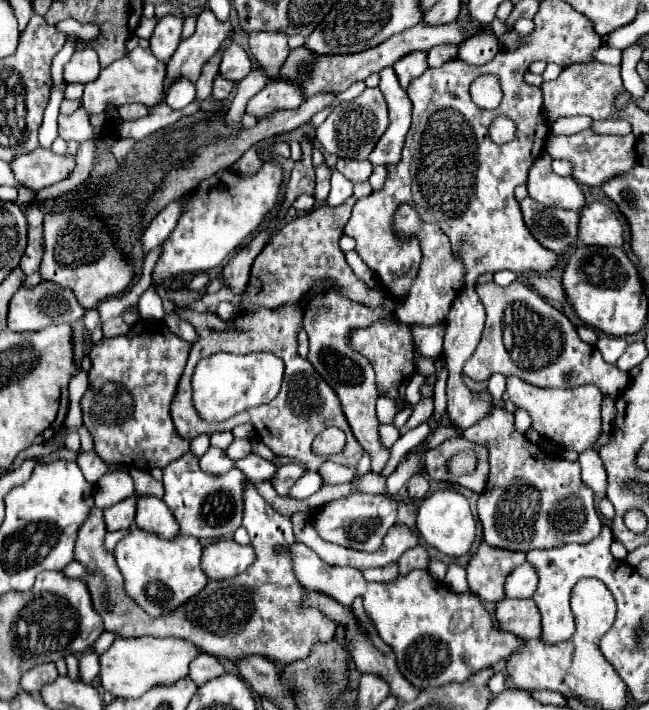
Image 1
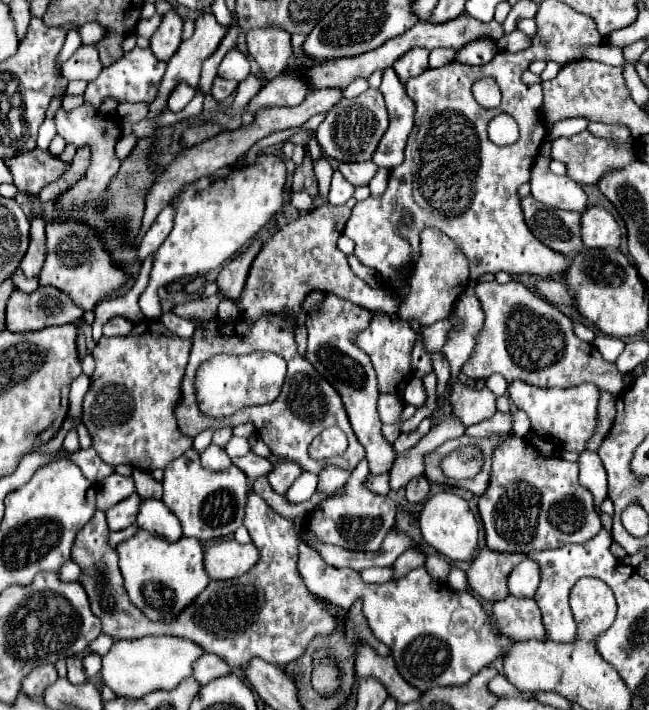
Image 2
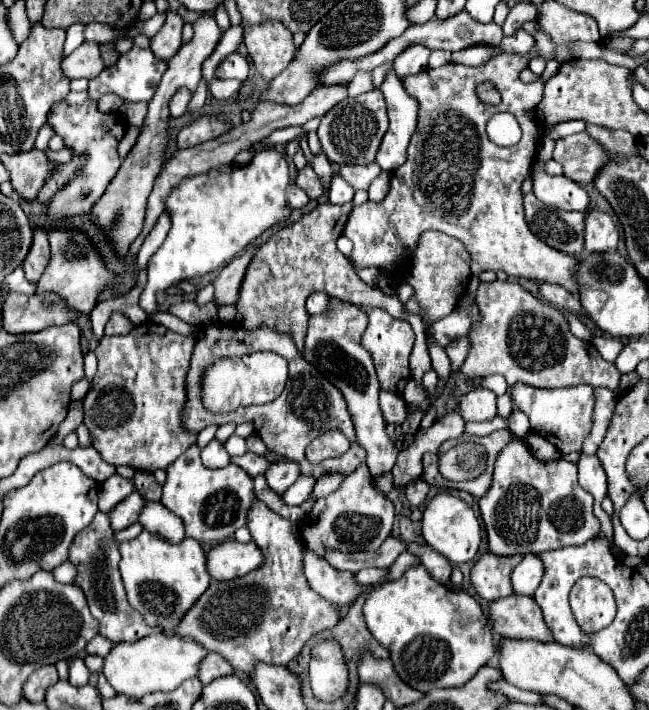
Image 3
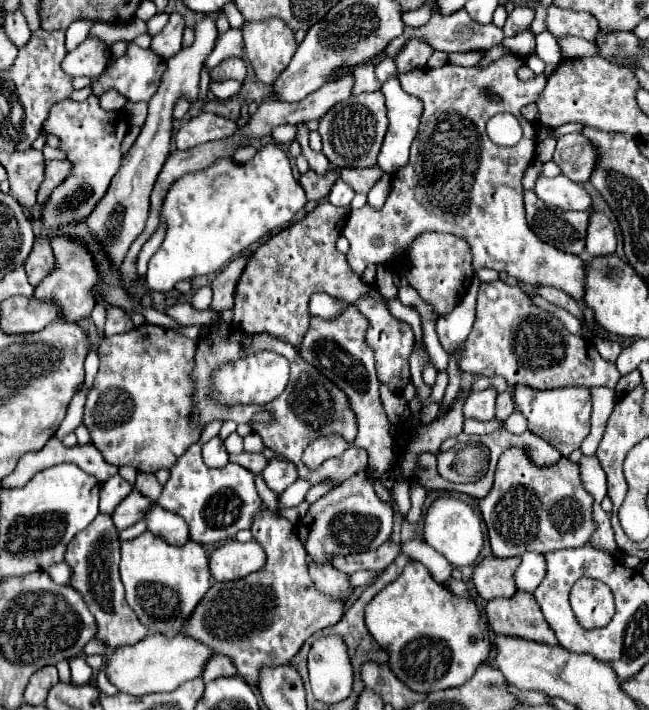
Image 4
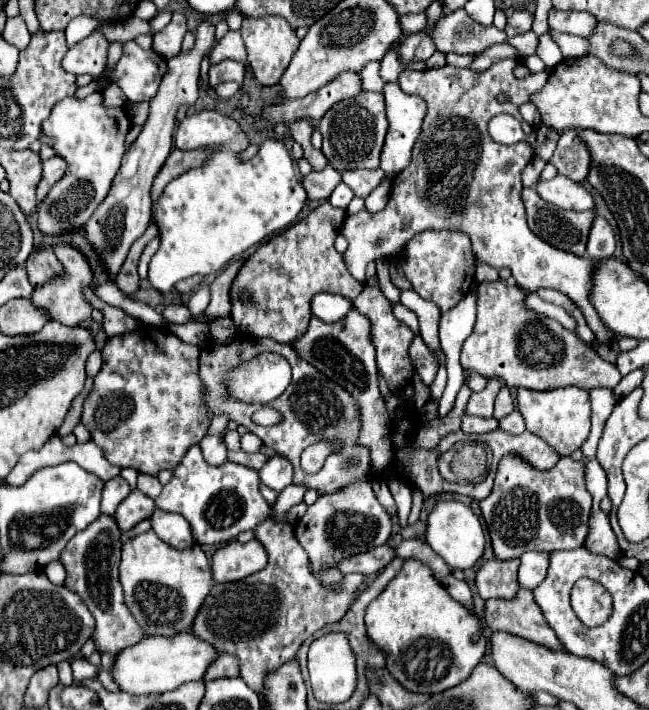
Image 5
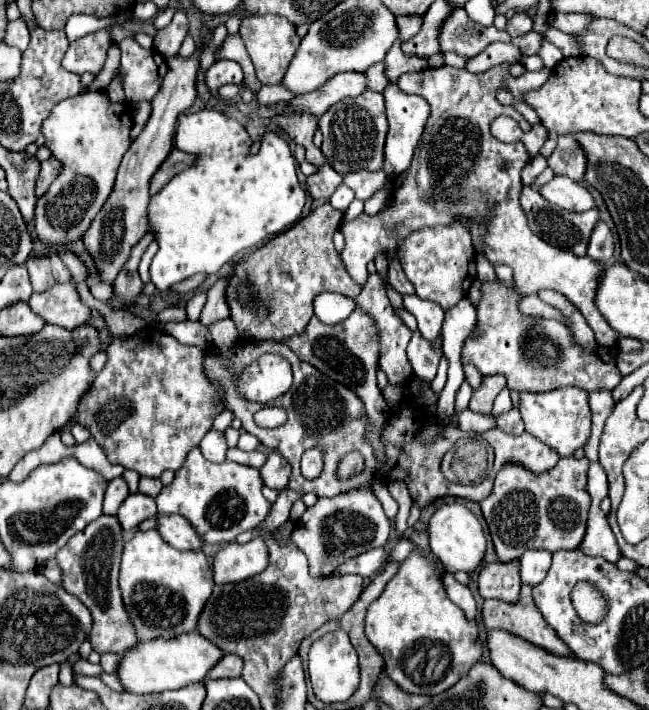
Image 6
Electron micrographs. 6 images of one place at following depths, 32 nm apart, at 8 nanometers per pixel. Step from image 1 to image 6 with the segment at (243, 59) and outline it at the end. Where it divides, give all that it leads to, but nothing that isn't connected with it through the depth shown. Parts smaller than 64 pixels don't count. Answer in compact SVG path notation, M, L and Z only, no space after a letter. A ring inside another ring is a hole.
M216 60L206 70L204 84L210 92L216 92L224 84L242 84L242 68L234 60Z

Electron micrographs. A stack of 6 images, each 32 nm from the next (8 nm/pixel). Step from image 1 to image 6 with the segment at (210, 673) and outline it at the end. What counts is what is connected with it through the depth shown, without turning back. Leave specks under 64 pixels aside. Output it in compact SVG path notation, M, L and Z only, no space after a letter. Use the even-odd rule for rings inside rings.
M226 654L224 660L216 668L212 668L212 674L208 678L228 678L228 676L240 676L242 674L242 658L234 654Z

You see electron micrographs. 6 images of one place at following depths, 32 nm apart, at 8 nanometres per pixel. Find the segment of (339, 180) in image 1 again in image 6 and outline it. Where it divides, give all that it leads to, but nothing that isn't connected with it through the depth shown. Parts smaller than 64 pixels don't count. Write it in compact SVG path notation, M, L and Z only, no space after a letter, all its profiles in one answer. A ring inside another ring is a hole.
M342 184L342 186L332 194L332 198L330 198L330 206L332 206L334 210L346 212L346 208L350 206L352 200L354 200L354 192L352 192L348 186Z

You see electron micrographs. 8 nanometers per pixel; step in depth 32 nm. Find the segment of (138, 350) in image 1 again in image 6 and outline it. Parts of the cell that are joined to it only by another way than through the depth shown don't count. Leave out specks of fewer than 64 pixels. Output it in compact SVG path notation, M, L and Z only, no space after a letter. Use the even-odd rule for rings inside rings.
M154 326L144 330L146 332L132 338L114 338L106 350L108 364L96 376L90 390L82 396L72 422L80 422L90 430L112 464L136 470L140 476L158 478L164 470L176 472L182 468L188 452L200 444L214 418L224 410L224 390L216 388L214 396L214 386L204 372L204 350L184 346Z

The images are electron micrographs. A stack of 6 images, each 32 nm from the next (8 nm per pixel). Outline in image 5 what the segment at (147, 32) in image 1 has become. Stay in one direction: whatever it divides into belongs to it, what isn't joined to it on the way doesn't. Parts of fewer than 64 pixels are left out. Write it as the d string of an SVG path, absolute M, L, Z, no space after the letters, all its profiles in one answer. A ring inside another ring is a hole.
M164 10L164 12L158 12L152 20L150 20L150 26L152 26L152 32L156 34L156 32L160 32L166 24L168 24L168 20L172 18L172 12L170 10Z

